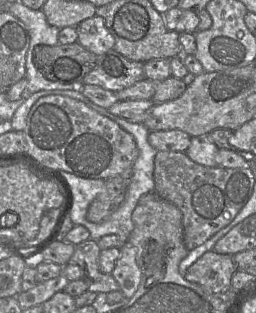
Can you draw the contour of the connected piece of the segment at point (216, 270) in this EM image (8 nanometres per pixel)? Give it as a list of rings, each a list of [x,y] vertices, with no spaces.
[[[210,250],[186,270],[184,278],[208,293],[224,296],[229,292],[232,276],[237,270],[232,255]]]

